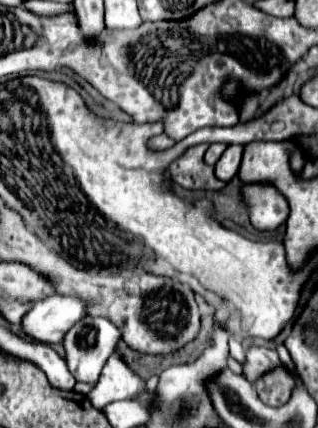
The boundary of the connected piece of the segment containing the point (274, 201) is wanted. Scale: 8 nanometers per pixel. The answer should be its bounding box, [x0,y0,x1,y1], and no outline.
[241,183,289,231]

